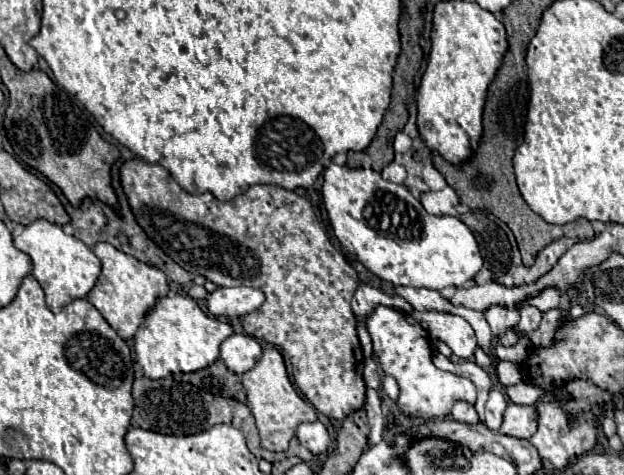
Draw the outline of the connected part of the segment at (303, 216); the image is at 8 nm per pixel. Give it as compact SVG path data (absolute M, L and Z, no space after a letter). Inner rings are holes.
M139 158L123 162L119 178L137 224L181 268L193 274L203 274L217 286L253 286L263 290L265 302L255 314L243 316L243 330L289 354L295 384L317 412L327 418L343 420L363 408L363 352L357 338L355 316L351 312L351 298L357 290L359 278L345 256L329 242L310 200L283 190L281 186L267 184L251 186L229 202L217 200L211 192L187 194L173 182L163 166Z

